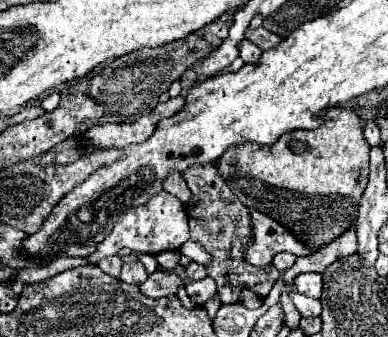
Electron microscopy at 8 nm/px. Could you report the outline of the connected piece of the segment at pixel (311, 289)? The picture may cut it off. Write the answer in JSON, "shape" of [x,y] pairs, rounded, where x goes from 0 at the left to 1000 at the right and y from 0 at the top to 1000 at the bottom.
{"shape":[[[784,807],[784,813],[768,813],[763,831],[763,861],[789,872],[789,878],[804,878],[804,884],[825,884],[825,866],[830,866],[830,819],[820,807]]]}

